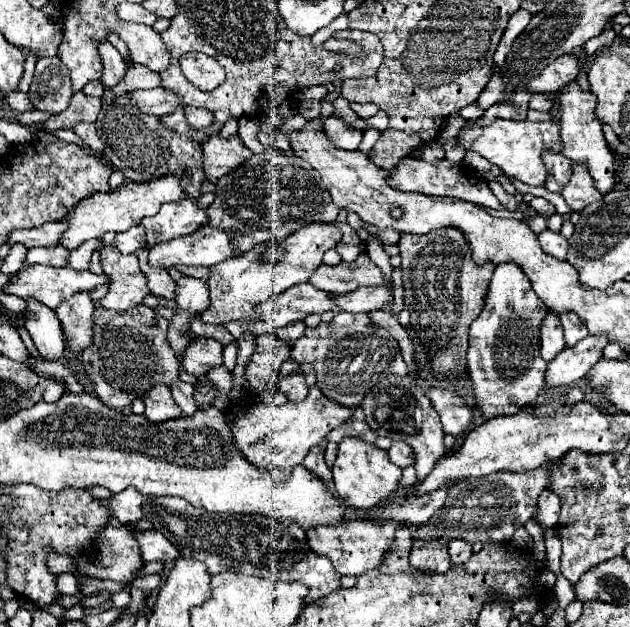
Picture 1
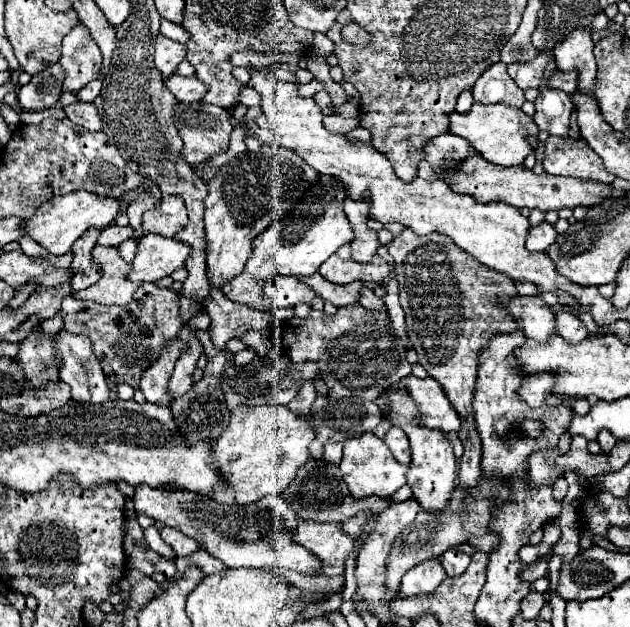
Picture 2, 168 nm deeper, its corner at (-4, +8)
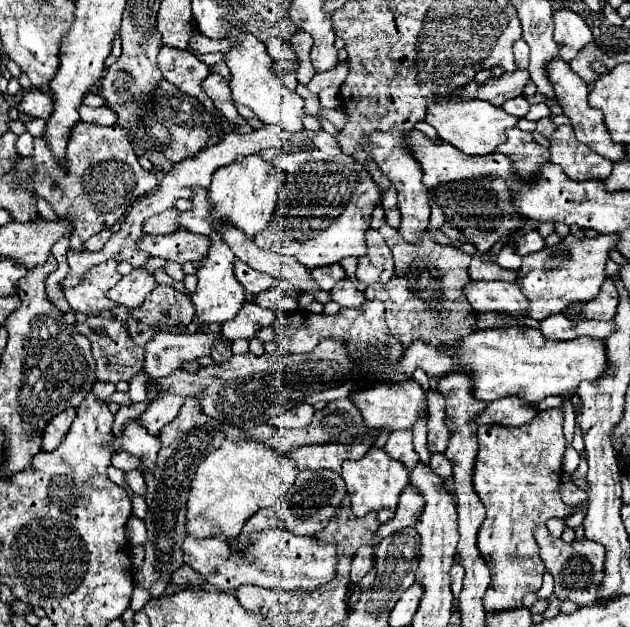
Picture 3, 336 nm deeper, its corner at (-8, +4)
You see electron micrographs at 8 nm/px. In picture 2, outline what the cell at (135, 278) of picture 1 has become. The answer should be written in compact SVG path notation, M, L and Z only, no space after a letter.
M97 245L93 249L95 255L95 263L99 263L99 271L101 277L95 285L73 293L75 299L85 299L85 301L93 301L99 305L127 305L135 293L135 289L139 287L139 283L131 283L127 279L131 265L125 263L115 247L101 247Z

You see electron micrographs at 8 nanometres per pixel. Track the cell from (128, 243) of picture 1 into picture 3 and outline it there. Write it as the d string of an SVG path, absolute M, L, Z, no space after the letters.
M101 231L99 235L95 235L95 237L91 237L91 239L87 241L85 249L91 249L91 251L95 251L95 249L97 249L97 251L99 251L99 249L101 249L101 247L107 243L107 239L109 239L111 235L113 235L111 231Z

